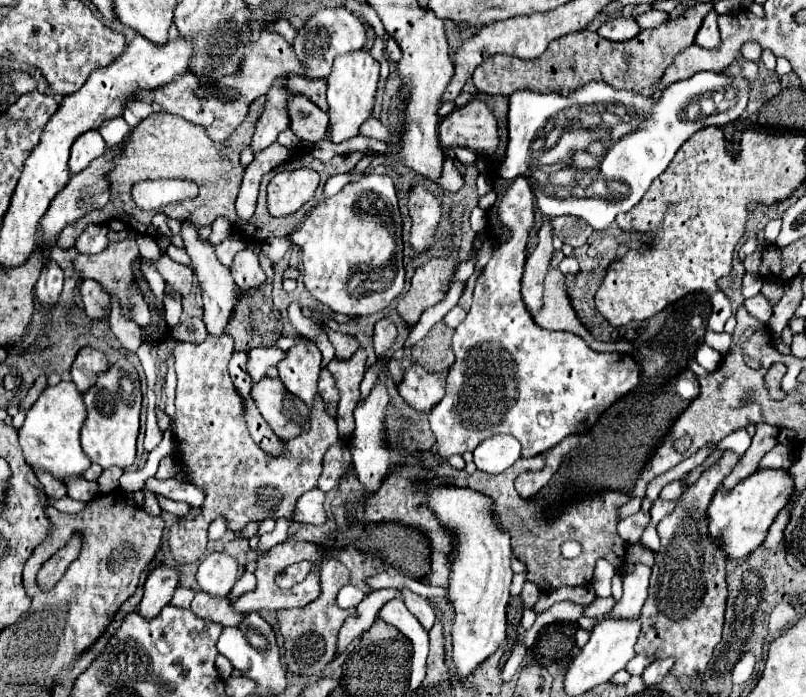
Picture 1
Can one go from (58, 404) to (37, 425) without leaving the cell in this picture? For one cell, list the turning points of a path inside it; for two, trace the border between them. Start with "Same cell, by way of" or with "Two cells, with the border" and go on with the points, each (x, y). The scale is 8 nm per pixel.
Same cell, by way of (49, 417)

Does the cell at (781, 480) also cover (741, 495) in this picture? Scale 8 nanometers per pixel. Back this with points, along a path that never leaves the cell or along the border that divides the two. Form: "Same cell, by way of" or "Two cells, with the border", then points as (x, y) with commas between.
Same cell, by way of (761, 486)

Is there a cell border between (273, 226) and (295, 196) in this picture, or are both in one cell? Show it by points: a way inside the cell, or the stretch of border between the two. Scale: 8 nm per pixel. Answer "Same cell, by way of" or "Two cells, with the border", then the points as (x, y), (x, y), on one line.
Two cells, with the border (271, 215), (287, 216), (296, 213), (307, 201), (314, 197), (315, 191), (320, 184)

